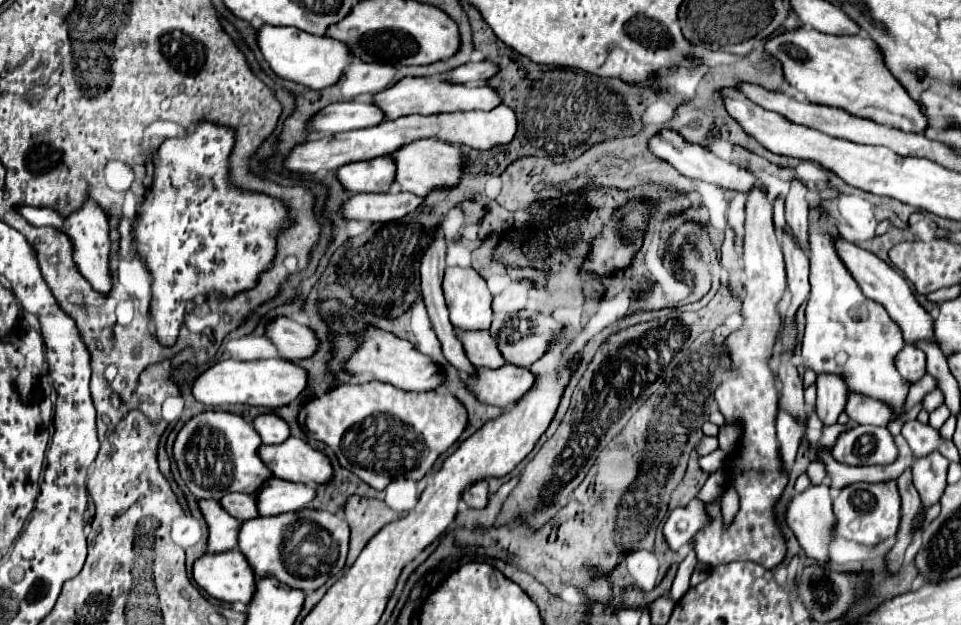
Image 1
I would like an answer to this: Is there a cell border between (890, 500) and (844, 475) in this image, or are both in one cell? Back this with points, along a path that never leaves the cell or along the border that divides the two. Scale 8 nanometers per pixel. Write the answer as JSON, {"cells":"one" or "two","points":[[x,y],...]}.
{"cells":"two","points":[[837,491],[843,489],[845,486],[856,484],[857,482],[877,483],[896,480]]}

